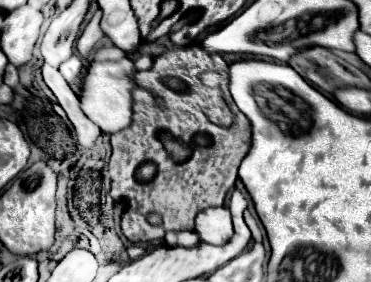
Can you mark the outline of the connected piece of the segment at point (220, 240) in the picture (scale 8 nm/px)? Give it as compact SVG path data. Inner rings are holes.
M225 206L206 208L196 216L196 234L206 244L226 244L233 233L231 214Z

